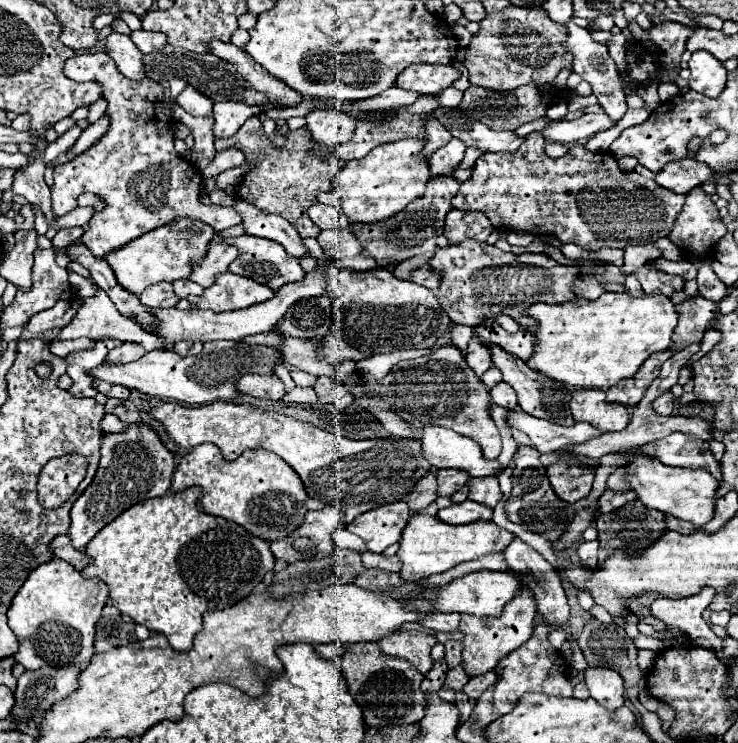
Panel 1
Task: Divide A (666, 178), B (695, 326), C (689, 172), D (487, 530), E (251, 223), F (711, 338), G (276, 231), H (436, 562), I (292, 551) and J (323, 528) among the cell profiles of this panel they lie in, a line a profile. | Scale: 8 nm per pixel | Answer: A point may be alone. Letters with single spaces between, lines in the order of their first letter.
A C
B
D H
E G
F
I J

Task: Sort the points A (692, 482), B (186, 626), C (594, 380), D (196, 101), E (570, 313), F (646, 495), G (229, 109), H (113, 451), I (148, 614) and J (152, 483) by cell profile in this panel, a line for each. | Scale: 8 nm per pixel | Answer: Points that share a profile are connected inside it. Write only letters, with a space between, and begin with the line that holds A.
A F
B I
C E
D
G
H J

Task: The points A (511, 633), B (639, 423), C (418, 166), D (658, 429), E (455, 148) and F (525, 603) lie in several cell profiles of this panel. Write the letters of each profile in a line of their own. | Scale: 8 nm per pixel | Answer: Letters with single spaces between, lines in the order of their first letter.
A F
B D
C
E

